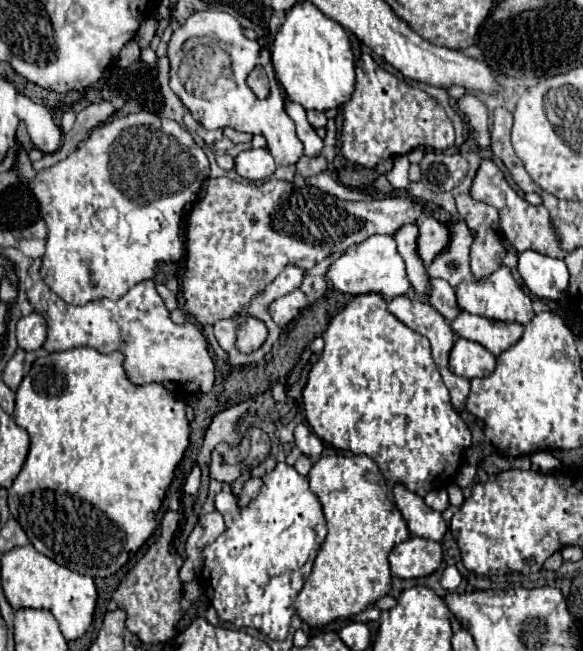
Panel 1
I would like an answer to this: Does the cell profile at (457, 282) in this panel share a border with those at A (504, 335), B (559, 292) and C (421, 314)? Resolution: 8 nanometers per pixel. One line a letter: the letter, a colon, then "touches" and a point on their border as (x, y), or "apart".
A: touches (491, 319)
B: touches (525, 289)
C: apart

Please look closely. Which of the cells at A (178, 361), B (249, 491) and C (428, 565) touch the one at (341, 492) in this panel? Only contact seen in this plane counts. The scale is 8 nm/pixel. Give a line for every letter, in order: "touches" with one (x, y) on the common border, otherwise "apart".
A: apart
B: apart
C: touches (391, 550)

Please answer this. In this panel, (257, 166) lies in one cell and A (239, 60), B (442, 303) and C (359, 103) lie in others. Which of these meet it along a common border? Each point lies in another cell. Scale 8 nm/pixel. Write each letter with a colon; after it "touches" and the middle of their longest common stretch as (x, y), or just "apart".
A: touches (271, 156)
B: apart
C: apart

